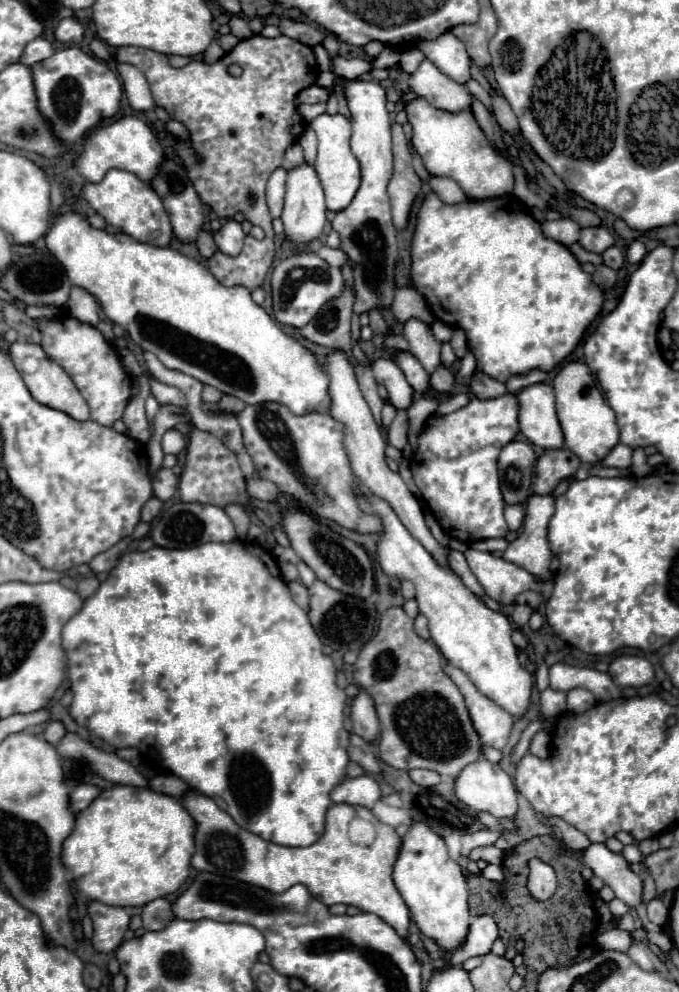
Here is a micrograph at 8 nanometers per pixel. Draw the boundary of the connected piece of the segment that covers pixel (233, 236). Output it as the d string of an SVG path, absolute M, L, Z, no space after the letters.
M229 220L223 224L223 228L219 232L213 234L217 248L227 254L227 256L237 256L243 250L243 240L245 240L245 232L241 230L241 224L235 220Z

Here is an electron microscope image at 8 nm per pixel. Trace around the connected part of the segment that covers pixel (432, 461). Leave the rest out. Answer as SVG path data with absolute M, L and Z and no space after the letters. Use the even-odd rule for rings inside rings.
M469 392L469 404L443 416L429 418L419 434L419 450L411 458L411 472L431 514L449 538L477 542L505 538L509 532L503 518L497 456L519 432L519 404L513 394L497 400L477 400Z

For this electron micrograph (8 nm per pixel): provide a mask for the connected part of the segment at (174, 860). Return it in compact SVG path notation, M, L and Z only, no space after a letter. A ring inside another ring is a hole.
M113 786L103 790L101 796L77 816L73 834L63 844L61 860L73 874L77 890L91 900L99 900L109 906L145 906L155 898L163 898L181 888L189 876L191 856L195 852L195 822L183 804L159 794L151 788Z

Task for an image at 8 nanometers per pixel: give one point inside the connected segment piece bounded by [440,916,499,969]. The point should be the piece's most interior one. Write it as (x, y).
(483, 931)

